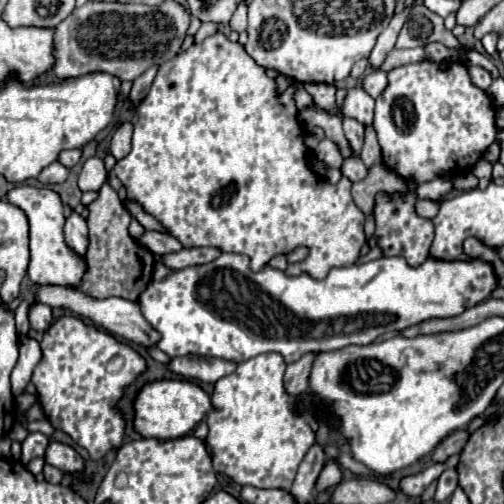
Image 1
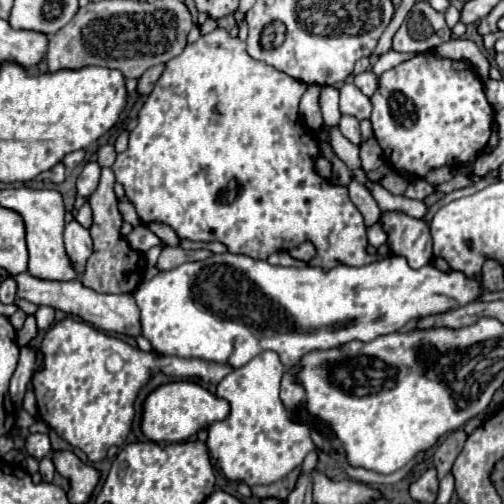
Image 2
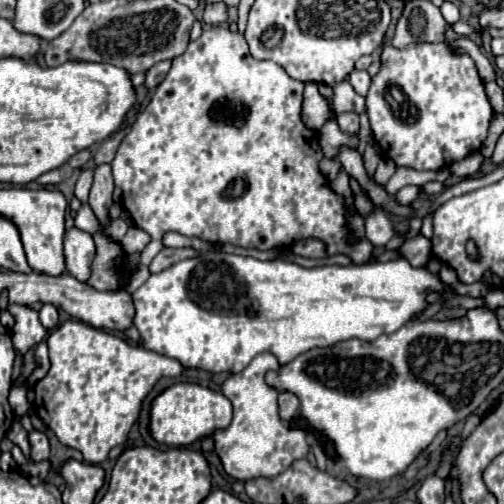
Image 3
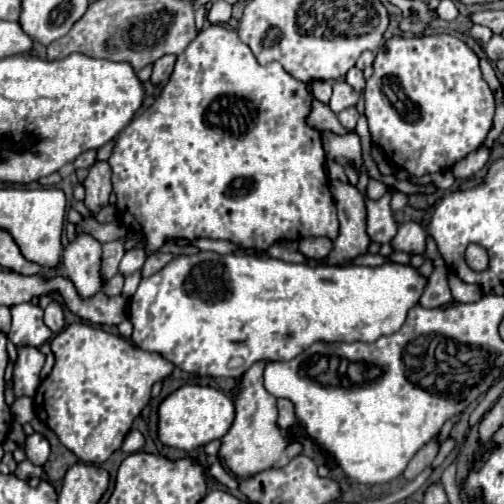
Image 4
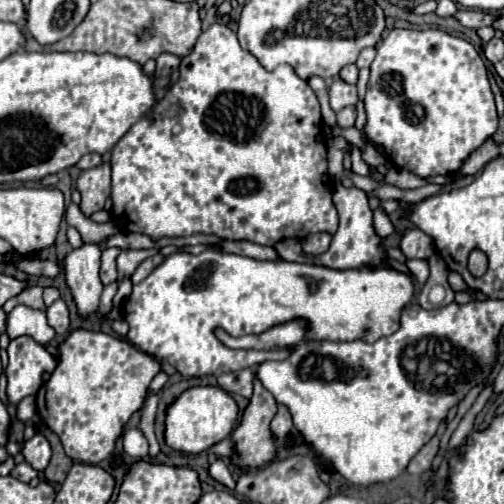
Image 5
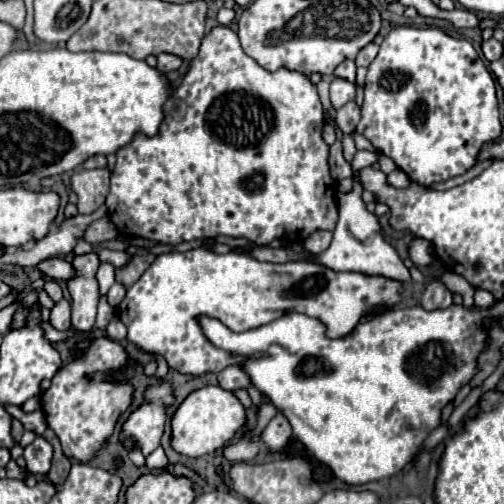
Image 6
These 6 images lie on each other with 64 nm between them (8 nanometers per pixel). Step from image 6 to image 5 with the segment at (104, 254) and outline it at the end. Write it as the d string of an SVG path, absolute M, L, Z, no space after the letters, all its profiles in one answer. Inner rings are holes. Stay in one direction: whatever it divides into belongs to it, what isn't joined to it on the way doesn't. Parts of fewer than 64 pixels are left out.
M153 248L149 250L122 250L122 254L118 256L116 265L118 274L121 278L130 277L131 274L148 258L160 252L160 248Z

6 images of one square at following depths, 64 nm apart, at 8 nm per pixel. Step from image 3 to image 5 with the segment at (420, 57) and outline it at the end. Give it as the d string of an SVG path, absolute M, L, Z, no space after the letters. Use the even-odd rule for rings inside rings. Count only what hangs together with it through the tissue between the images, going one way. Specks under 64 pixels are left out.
M392 30L388 34L386 40L382 40L376 48L376 58L370 66L370 82L368 82L368 90L366 90L366 98L364 98L364 106L366 106L366 134L370 138L372 144L382 146L384 152L388 154L388 158L398 166L404 168L408 172L414 172L418 176L434 176L434 174L454 174L460 164L470 156L470 152L474 152L478 146L482 146L482 142L486 138L490 138L496 128L498 128L498 116L496 116L496 106L494 106L494 96L486 78L486 66L480 58L480 54L474 50L474 46L458 36L450 36L442 30L424 30L424 32L416 32L416 30Z

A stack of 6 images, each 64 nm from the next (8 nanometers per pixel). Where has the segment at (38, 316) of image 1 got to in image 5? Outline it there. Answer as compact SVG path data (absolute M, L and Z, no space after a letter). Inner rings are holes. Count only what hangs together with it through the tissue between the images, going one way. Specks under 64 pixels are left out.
M56 300L56 302L46 310L46 316L48 316L48 324L56 330L58 336L62 336L62 334L68 332L70 320L68 320L68 308L66 308L64 300Z

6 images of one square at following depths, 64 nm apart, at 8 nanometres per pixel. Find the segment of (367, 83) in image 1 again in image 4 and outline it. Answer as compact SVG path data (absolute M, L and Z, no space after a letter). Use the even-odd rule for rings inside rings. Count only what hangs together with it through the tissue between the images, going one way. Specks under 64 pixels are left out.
M350 68L350 72L346 74L346 82L348 82L356 92L364 92L364 88L366 88L364 74L362 74L362 70L358 70L358 68Z

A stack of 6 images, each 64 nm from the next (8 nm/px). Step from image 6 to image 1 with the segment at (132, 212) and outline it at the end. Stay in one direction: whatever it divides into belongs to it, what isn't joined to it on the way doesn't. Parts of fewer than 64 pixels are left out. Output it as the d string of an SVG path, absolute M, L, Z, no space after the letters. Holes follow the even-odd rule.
M220 32L160 64L152 88L138 108L132 150L114 166L120 182L126 190L130 188L128 198L152 214L184 248L216 246L222 252L238 252L250 258L250 268L256 272L274 256L288 254L298 246L306 246L309 254L303 263L288 265L288 276L308 273L324 280L332 268L352 266L366 242L366 216L352 200L348 178L330 184L308 170L304 130L296 120L298 108L290 98L292 90L294 86L278 94L264 68L238 42L230 42Z

